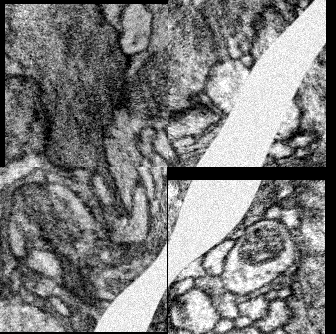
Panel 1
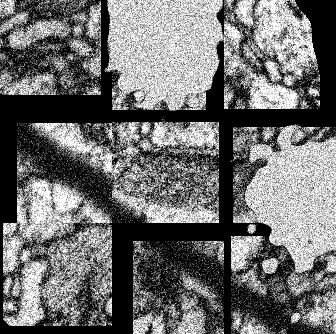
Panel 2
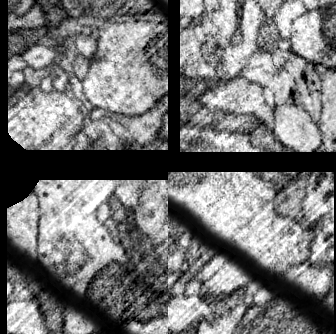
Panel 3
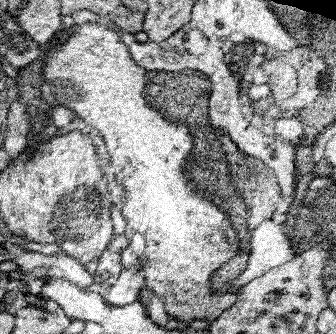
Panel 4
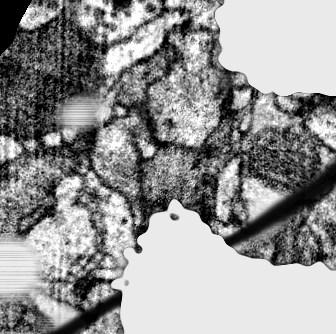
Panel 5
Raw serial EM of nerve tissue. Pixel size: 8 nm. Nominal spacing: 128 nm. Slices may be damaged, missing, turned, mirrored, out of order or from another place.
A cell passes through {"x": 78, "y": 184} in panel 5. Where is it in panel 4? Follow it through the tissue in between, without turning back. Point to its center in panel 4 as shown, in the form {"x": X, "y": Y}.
{"x": 283, "y": 80}

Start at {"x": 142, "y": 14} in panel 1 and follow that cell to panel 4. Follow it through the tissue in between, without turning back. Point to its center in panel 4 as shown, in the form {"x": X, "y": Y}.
{"x": 272, "y": 251}

